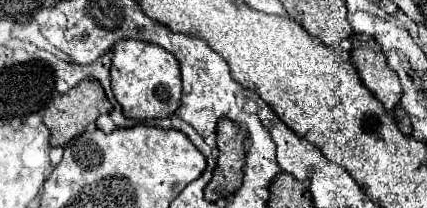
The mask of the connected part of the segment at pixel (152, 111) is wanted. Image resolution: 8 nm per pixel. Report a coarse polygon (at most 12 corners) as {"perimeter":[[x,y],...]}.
{"perimeter":[[139,39],[113,47],[123,115],[163,119],[181,105],[181,65]]}

